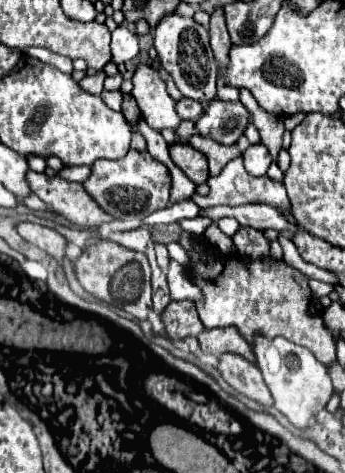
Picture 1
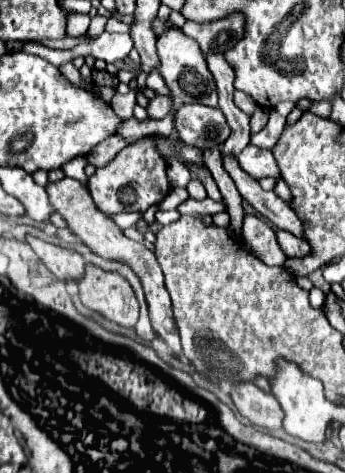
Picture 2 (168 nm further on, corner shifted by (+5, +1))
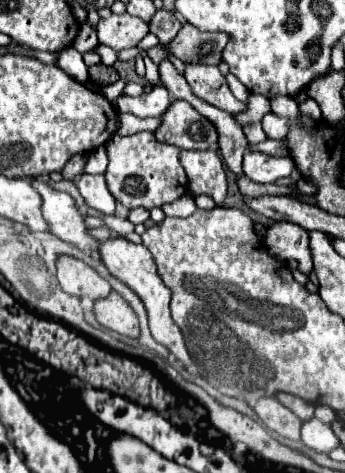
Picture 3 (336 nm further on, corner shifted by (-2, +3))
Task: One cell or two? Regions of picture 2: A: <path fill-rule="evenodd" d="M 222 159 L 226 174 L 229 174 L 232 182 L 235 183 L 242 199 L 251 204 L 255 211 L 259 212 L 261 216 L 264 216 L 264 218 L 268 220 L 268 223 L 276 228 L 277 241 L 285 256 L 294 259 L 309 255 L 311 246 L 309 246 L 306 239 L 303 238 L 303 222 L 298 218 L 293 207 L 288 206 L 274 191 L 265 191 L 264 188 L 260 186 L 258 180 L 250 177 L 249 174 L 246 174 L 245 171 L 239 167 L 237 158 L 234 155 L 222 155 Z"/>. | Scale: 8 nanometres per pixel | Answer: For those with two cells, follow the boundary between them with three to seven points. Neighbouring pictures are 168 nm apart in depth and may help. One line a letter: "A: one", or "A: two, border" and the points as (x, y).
A: two, border (276, 229), (284, 229), (302, 238)

